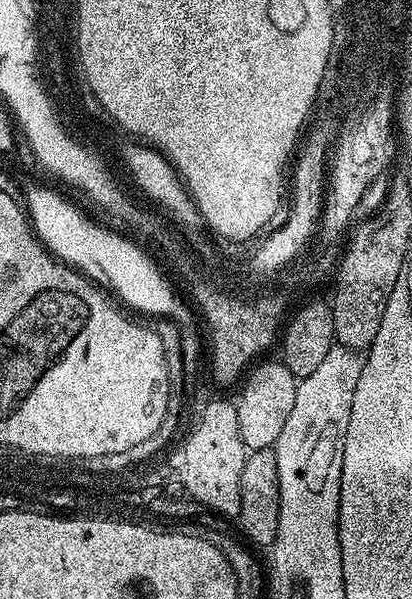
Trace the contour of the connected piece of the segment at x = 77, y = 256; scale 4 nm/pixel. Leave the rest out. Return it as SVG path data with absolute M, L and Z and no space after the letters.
M25 184L23 201L35 235L42 241L43 247L57 259L74 268L82 266L81 274L84 276L94 272L93 283L98 279L98 272L102 272L102 276L106 276L106 280L114 284L112 294L140 312L160 314L184 322L186 312L171 295L167 284L162 283L154 268L147 264L142 253L123 243L123 240L99 232L98 228L87 224L73 208L62 203L56 196L50 195L50 192L31 190Z

